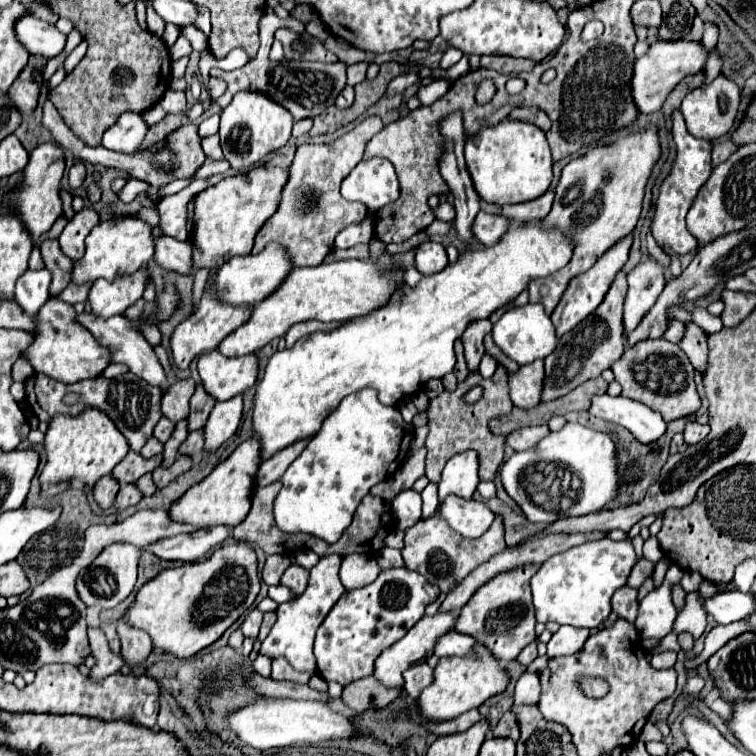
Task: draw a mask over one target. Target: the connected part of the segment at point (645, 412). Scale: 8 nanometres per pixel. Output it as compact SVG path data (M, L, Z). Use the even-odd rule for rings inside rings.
M592 396L588 412L596 418L628 428L642 444L652 444L666 432L666 422L660 412L652 412L652 408L646 404L628 400L624 396Z

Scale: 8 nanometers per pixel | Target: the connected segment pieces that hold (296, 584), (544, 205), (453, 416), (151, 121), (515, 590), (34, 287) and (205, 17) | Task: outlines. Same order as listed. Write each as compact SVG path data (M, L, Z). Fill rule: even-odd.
M290 564L288 568L286 568L286 572L284 572L284 576L282 576L282 584L284 586L288 586L288 588L292 588L294 590L294 594L302 594L304 592L304 588L306 588L306 584L308 584L308 570L306 568L302 568L302 566L298 566L298 564Z
M554 186L548 188L548 192L544 192L544 196L524 202L524 204L510 204L510 206L498 206L500 214L508 220L516 220L516 222L536 222L540 218L544 218L550 212L554 200Z
M498 364L496 372L492 378L482 378L478 372L470 372L466 376L464 382L458 382L458 388L454 392L444 390L442 394L438 394L436 398L432 398L428 402L428 438L426 438L426 448L428 448L428 458L426 458L426 476L430 482L438 482L440 480L440 472L444 468L444 464L458 452L464 450L476 450L480 454L480 480L494 480L500 464L504 462L504 448L506 448L506 436L496 436L492 434L488 422L492 418L500 418L500 416L508 416L508 412L512 412L514 404L508 396L508 370ZM472 386L482 386L484 394L482 398L468 406L464 404L460 398L466 390L470 390Z
M157 103L154 106L151 107L148 111L145 111L143 113L144 120L146 124L148 124L149 128L156 125L164 116L166 116L166 112L163 110L163 108Z
M520 566L510 572L494 576L482 588L474 592L474 596L458 610L456 616L456 632L474 636L480 644L484 644L492 656L498 656L500 664L508 664L516 660L524 646L536 640L534 632L534 604L530 592L530 578L536 574L540 566Z
M26 270L16 282L16 302L24 310L24 314L34 316L44 302L48 300L50 292L50 272L42 270Z
M198 6L198 10L200 10L200 16L196 19L195 26L209 36L211 33L210 12L204 6Z

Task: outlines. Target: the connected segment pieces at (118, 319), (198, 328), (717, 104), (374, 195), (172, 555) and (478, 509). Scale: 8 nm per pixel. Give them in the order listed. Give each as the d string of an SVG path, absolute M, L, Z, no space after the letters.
M80 314L78 316L80 324L84 324L92 334L94 338L104 346L108 348L110 352L110 362L120 362L120 364L126 364L130 372L134 372L138 378L144 378L148 380L150 384L158 384L162 386L162 390L166 392L168 388L168 380L166 380L166 374L164 374L164 368L162 364L158 362L152 346L148 344L148 340L142 336L142 332L136 330L136 324L126 318L126 316L112 316L108 320L102 320L102 318L96 318L92 314Z
M204 290L198 310L192 316L188 316L186 320L182 320L170 338L170 354L172 354L174 366L178 366L180 370L186 370L196 356L200 356L206 350L214 350L230 332L234 332L238 326L242 326L250 318L250 312L252 312L252 306L220 304L220 302L216 302L212 292Z
M720 74L710 84L694 88L682 100L682 114L686 120L688 132L696 138L706 138L706 140L716 140L716 138L728 134L734 126L734 118L738 114L738 104L740 104L740 88L734 80L730 80L724 74Z
M376 156L372 160L360 160L360 164L344 178L340 194L346 200L362 202L368 210L378 212L398 198L398 178L392 164L384 158Z
M214 526L208 530L196 530L192 534L178 534L172 538L164 538L158 544L150 546L148 550L164 560L180 560L180 562L196 562L198 558L206 556L212 548L220 546L232 528L228 526Z
M446 496L438 506L438 514L466 538L482 536L494 520L494 512L486 504L460 496Z

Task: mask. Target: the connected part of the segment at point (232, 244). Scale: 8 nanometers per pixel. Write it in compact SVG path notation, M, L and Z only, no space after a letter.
M258 166L248 172L222 178L218 184L194 196L194 270L216 268L232 256L246 256L252 252L254 236L260 226L276 212L280 190L288 178L288 170L276 166Z

